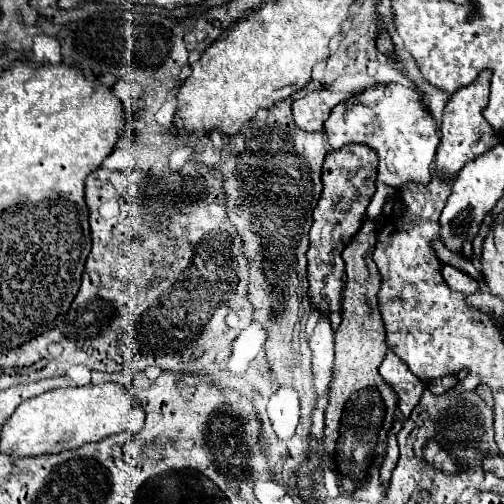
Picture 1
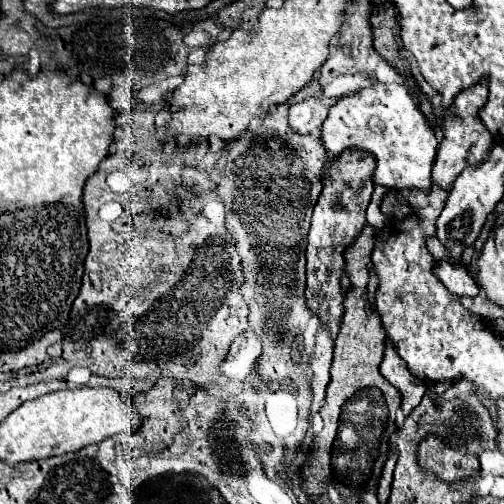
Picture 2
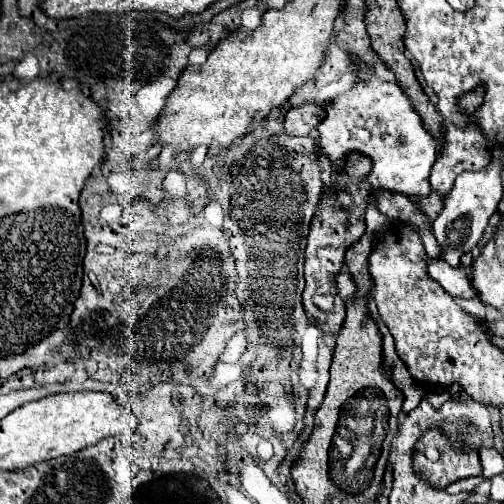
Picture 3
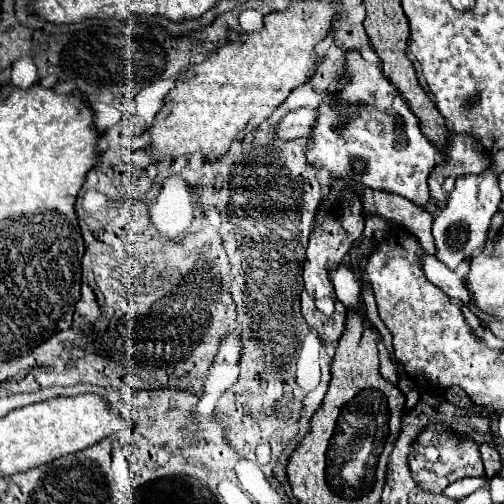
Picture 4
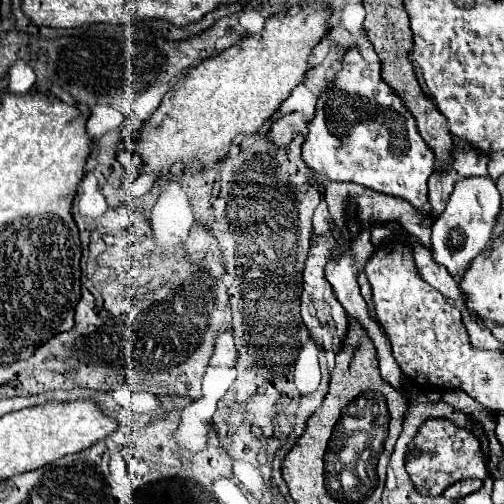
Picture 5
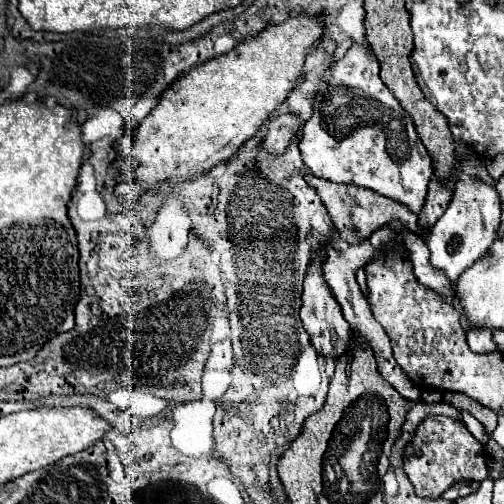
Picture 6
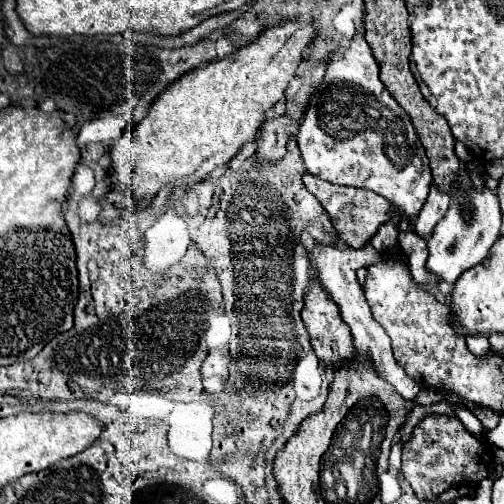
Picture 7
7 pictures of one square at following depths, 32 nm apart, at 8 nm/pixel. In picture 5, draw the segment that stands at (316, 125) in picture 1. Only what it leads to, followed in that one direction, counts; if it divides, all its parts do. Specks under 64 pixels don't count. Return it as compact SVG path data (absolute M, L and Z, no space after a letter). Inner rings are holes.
M292 112L286 116L280 116L272 122L268 130L268 142L274 148L284 148L284 144L290 144L290 140L298 134L304 136L304 128L310 118L304 118L302 112Z

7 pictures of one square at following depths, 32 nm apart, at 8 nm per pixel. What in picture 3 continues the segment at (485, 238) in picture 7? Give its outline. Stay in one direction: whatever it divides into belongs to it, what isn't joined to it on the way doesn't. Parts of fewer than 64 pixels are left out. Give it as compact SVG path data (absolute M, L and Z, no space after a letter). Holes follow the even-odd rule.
M500 148L492 152L492 162L488 164L488 168L480 170L480 172L464 172L456 178L454 188L450 190L450 194L444 200L444 208L438 214L438 218L434 220L432 228L434 228L434 236L442 248L440 258L444 262L448 262L448 266L458 268L460 266L460 258L466 252L476 254L478 252L478 244L484 236L484 230L488 226L490 216L498 210L498 202L502 198L502 184L500 184Z

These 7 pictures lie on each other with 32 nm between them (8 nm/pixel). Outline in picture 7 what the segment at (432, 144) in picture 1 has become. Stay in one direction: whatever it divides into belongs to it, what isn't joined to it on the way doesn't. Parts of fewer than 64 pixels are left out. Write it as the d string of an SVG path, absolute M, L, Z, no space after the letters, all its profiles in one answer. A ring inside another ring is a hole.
M360 26L358 32L350 38L350 44L344 52L332 52L326 58L324 80L310 98L310 106L300 124L300 132L296 140L298 140L302 160L312 176L324 178L338 186L354 186L354 188L372 190L384 196L392 204L394 214L388 222L380 226L378 234L372 240L372 246L380 252L396 246L398 222L402 220L402 216L418 216L418 212L426 204L432 178L430 178L430 168L426 162L426 152L414 132L410 116L398 106L398 102L392 98L392 94L386 90L386 86L382 84L378 76L378 62L374 60L370 46L364 40L364 26Z

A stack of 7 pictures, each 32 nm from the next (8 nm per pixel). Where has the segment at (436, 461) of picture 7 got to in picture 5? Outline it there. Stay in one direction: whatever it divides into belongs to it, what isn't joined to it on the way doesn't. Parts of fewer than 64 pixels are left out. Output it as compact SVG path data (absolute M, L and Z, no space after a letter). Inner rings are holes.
M428 418L420 426L406 454L406 472L422 496L440 496L450 484L462 478L484 480L488 476L478 438L448 418Z

